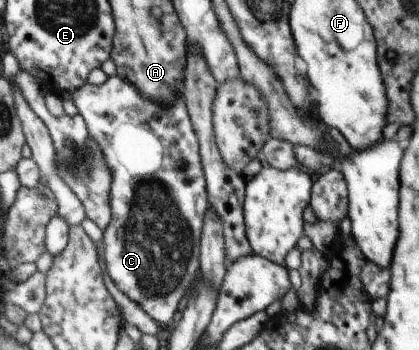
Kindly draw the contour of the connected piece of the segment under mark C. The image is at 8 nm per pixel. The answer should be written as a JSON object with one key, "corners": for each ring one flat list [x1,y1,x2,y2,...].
{"corners":[[116,75,108,76,105,83,99,86,86,82,69,92,68,97,84,118,90,137,99,143,112,172,112,219,103,233,106,270,127,298,138,304,162,328,168,329,175,312,181,309,179,303,183,302,185,294,199,276,199,243,204,214,209,205,199,143,182,90,178,90,170,107,164,107,141,96,135,86]]}

